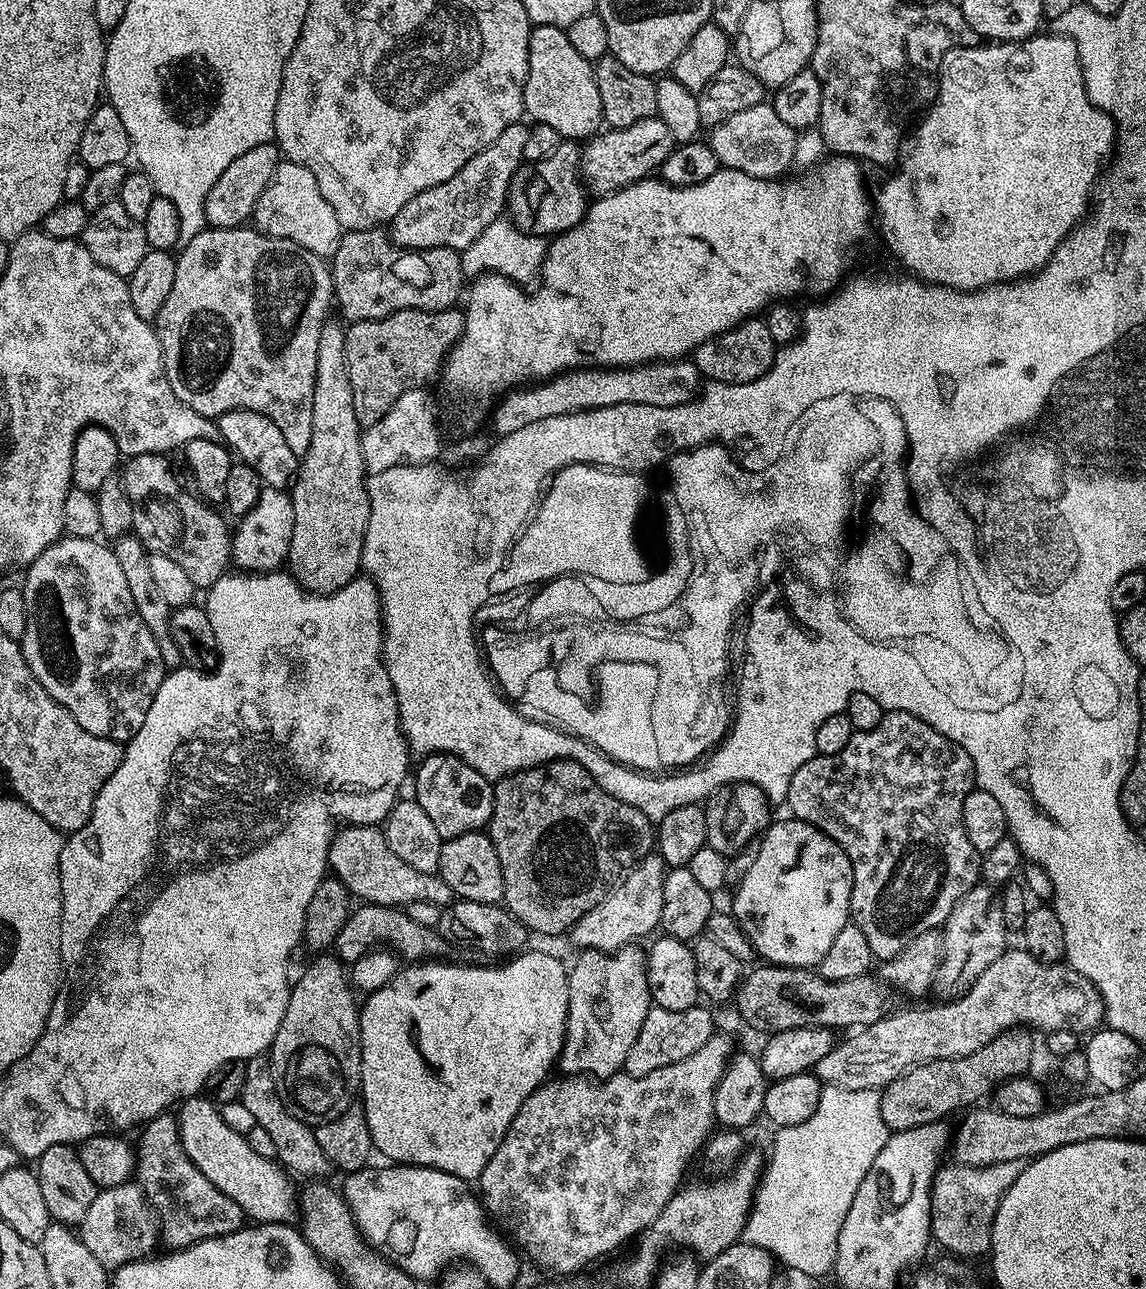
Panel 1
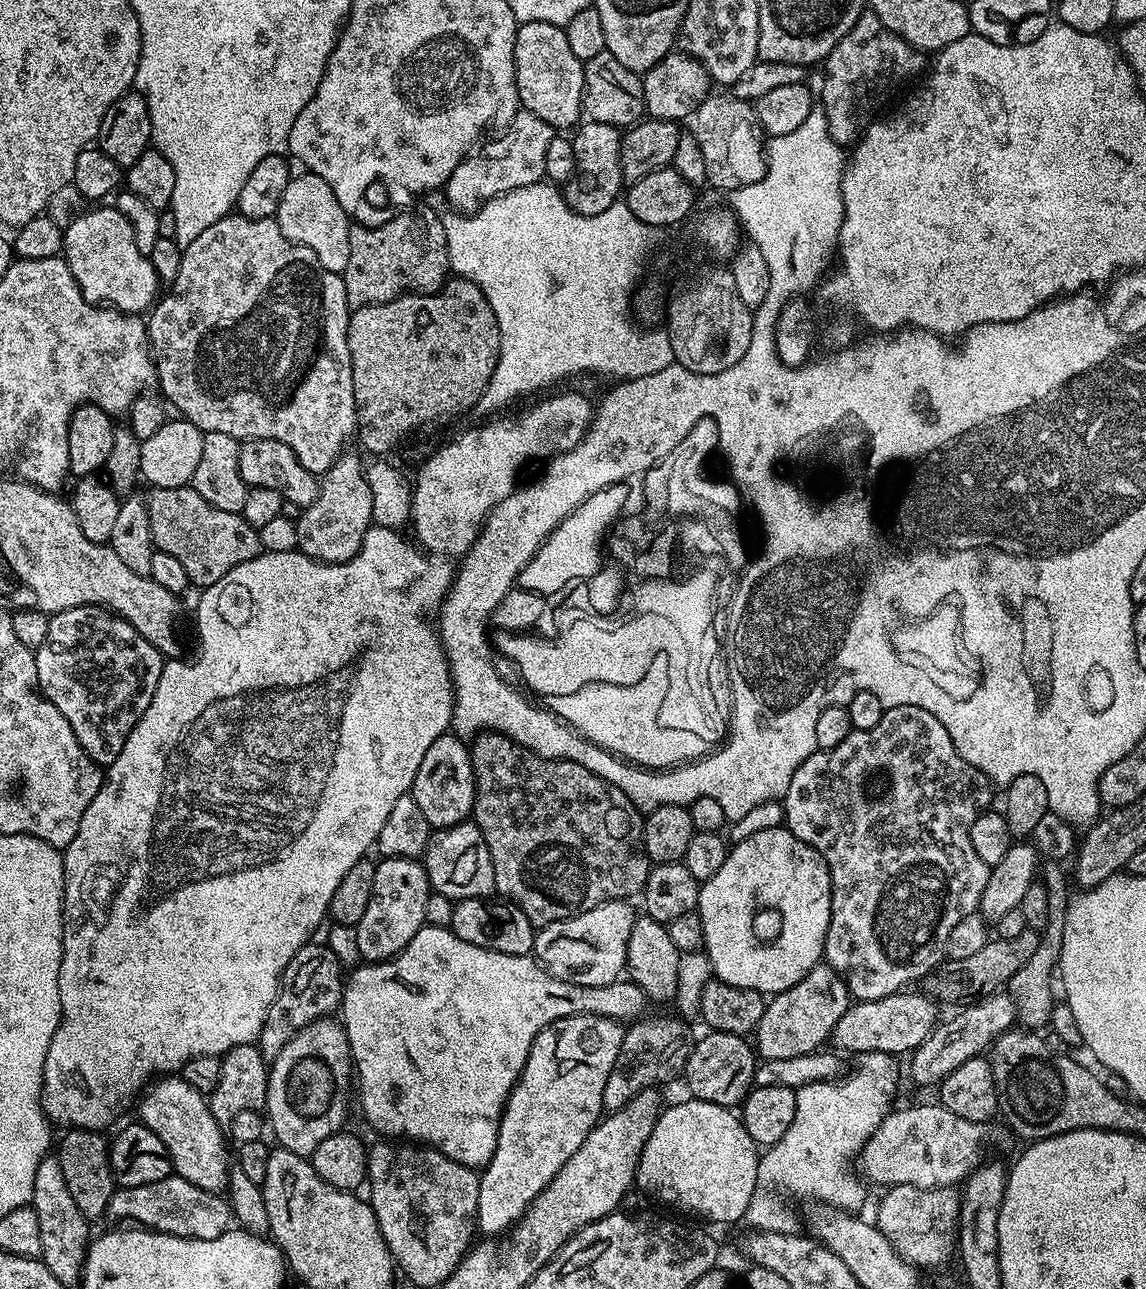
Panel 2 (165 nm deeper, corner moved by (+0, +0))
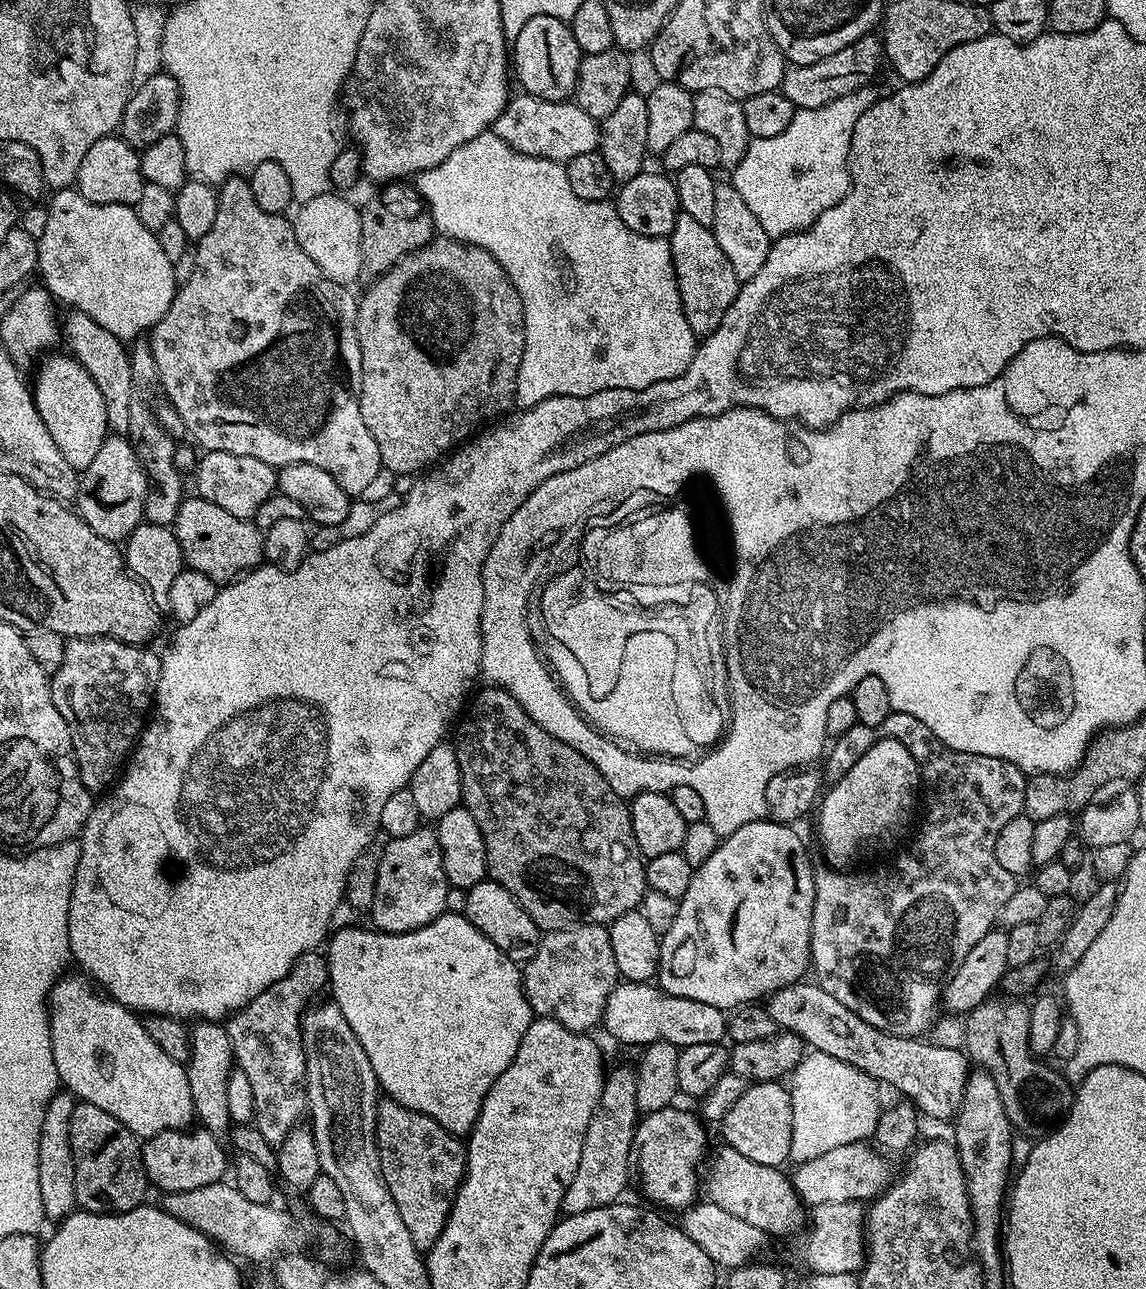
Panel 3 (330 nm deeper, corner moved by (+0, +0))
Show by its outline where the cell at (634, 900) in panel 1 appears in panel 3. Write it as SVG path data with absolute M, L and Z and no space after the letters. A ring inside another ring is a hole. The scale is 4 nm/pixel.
M578 924L574 928L563 928L561 932L549 932L541 939L538 950L522 968L524 997L537 1017L557 1020L575 1032L587 1033L601 1023L608 995L618 983L620 971L614 962L614 950L610 950L610 934L602 924Z

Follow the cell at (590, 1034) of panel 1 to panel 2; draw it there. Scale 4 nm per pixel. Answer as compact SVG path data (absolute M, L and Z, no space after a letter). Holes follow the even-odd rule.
M582 1012L579 1016L563 1016L550 1022L534 1038L534 1046L530 1046L526 1066L504 1104L494 1154L479 1173L476 1227L481 1233L488 1235L485 1237L496 1238L499 1232L507 1233L519 1224L538 1194L546 1190L554 1174L558 1174L558 1170L562 1170L562 1166L570 1162L570 1157L577 1152L578 1146L586 1142L586 1134L590 1134L590 1130L594 1130L600 1123L606 1112L602 1090L606 1090L606 1082L610 1078L610 1070L614 1070L614 1062L618 1062L618 1050L622 1050L625 1031L625 1025L621 1021Z

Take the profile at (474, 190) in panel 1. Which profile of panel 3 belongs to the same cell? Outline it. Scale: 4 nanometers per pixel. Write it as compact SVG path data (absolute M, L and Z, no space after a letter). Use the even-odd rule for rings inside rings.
M513 95L509 99L508 107L494 125L496 135L512 145L515 152L537 156L543 160L567 162L578 154L597 151L601 129L598 127L598 121L590 118L586 110L582 110L574 102L550 102L537 96L519 95Z

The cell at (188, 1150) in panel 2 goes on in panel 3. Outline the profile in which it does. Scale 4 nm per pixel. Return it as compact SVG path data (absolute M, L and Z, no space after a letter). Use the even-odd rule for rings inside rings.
M61 975L48 996L50 1046L54 1050L54 1066L58 1066L61 1085L77 1101L98 1106L98 1110L106 1110L106 1114L118 1118L118 1122L122 1122L122 1126L126 1126L126 1130L138 1138L175 1128L187 1129L193 1123L196 1111L190 1098L190 1082L185 1065L174 1062L174 1058L165 1054L162 1046L150 1038L147 1027L137 1013L99 991L92 992L93 985L83 975L68 975Z

